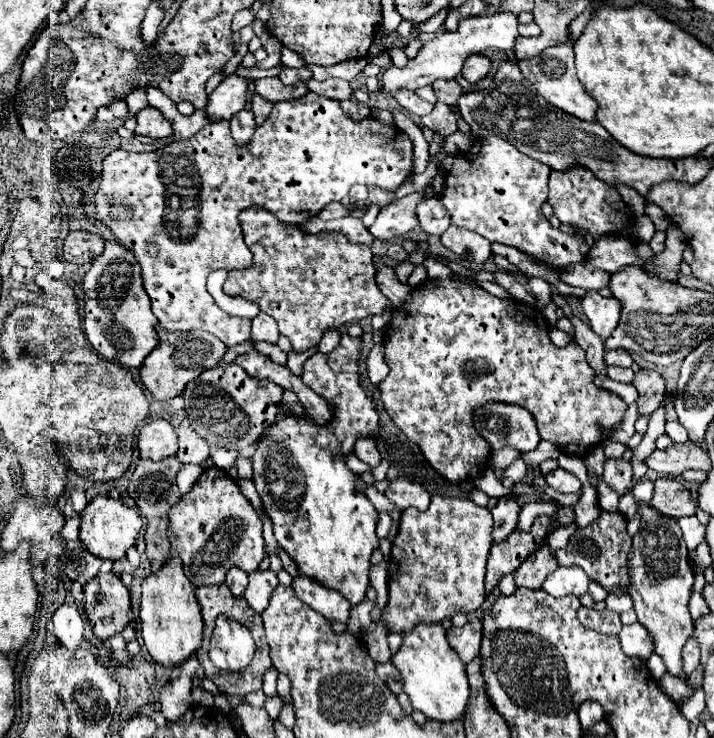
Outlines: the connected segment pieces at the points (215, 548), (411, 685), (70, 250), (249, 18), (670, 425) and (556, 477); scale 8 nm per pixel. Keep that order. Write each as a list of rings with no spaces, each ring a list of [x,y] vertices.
[[[217,466],[205,468],[191,492],[183,494],[181,502],[169,510],[167,536],[193,586],[221,584],[231,566],[251,572],[259,568],[265,556],[261,518],[241,494],[237,482]]]
[[[419,624],[411,632],[407,632],[403,646],[391,658],[391,662],[403,674],[403,690],[409,696],[413,710],[423,712],[427,720],[437,722],[457,722],[463,718],[471,692],[469,680],[465,674],[465,664],[449,646],[441,624]]]
[[[69,232],[63,244],[63,256],[67,262],[77,266],[93,264],[93,258],[101,254],[105,248],[105,240],[99,234],[91,232]]]
[[[245,8],[245,10],[241,10],[241,12],[237,12],[237,16],[233,18],[233,32],[239,32],[243,26],[247,26],[247,24],[251,24],[255,20],[255,16],[253,16],[253,12],[251,12],[251,8]]]
[[[667,422],[665,426],[665,432],[667,436],[675,442],[675,444],[683,444],[683,442],[689,442],[689,436],[685,432],[685,428],[679,424],[679,422]]]
[[[555,468],[549,476],[547,476],[547,484],[553,488],[553,490],[559,490],[559,492],[565,492],[565,494],[573,494],[581,488],[581,482],[567,470],[563,468]]]

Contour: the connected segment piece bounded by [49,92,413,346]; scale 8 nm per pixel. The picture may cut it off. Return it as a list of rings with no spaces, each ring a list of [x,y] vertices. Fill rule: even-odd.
[[[313,92],[299,100],[277,102],[271,116],[265,124],[257,126],[253,140],[249,140],[245,148],[237,148],[237,144],[233,144],[227,120],[209,124],[191,140],[173,142],[155,152],[127,152],[123,148],[115,148],[113,130],[101,122],[93,122],[81,134],[83,156],[79,152],[77,170],[75,164],[71,164],[73,150],[69,150],[69,146],[55,144],[53,148],[53,168],[49,168],[49,180],[57,186],[57,192],[65,186],[59,184],[63,176],[57,172],[73,168],[67,198],[93,198],[95,216],[99,216],[101,224],[117,238],[127,240],[127,244],[121,246],[129,248],[141,266],[141,274],[145,278],[143,286],[151,298],[153,314],[159,318],[161,328],[171,332],[205,330],[227,346],[235,346],[251,338],[251,320],[223,312],[207,292],[207,276],[217,268],[241,270],[249,268],[253,262],[253,254],[243,242],[243,228],[237,216],[251,206],[263,206],[279,220],[291,220],[291,224],[297,226],[303,224],[303,220],[315,218],[329,202],[347,196],[353,184],[373,184],[383,190],[395,190],[411,174],[413,158],[413,142],[401,130],[385,126],[377,118],[355,122],[343,114],[337,100],[329,100]]]

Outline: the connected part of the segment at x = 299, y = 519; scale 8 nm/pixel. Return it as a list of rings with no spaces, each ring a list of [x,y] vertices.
[[[343,334],[341,344],[329,352],[317,352],[303,364],[301,380],[313,388],[319,396],[327,400],[331,406],[331,422],[317,424],[311,416],[303,414],[281,414],[281,418],[271,424],[255,442],[253,462],[253,482],[263,500],[265,512],[273,522],[273,532],[279,546],[297,562],[301,574],[315,578],[319,584],[327,588],[339,590],[351,604],[359,604],[365,598],[369,588],[369,558],[379,548],[379,538],[375,534],[377,528],[377,510],[365,496],[365,492],[357,490],[355,482],[359,476],[347,468],[343,456],[355,454],[357,438],[375,438],[381,432],[379,414],[373,404],[373,398],[367,396],[359,382],[359,360],[361,360],[361,338]]]

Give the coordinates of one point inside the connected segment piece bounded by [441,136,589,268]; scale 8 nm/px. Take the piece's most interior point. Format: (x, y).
(495, 190)

